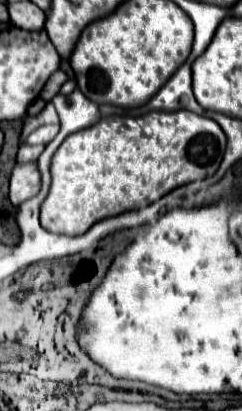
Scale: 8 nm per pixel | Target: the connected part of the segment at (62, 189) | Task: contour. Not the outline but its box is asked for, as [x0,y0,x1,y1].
[41,111,225,235]

